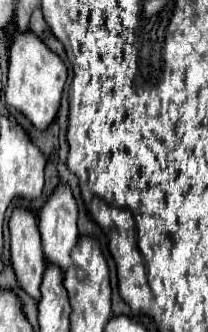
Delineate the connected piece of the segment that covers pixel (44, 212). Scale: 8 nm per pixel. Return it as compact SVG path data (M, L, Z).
M58 184L38 214L44 256L62 270L70 268L70 250L78 242L76 200L68 184Z

